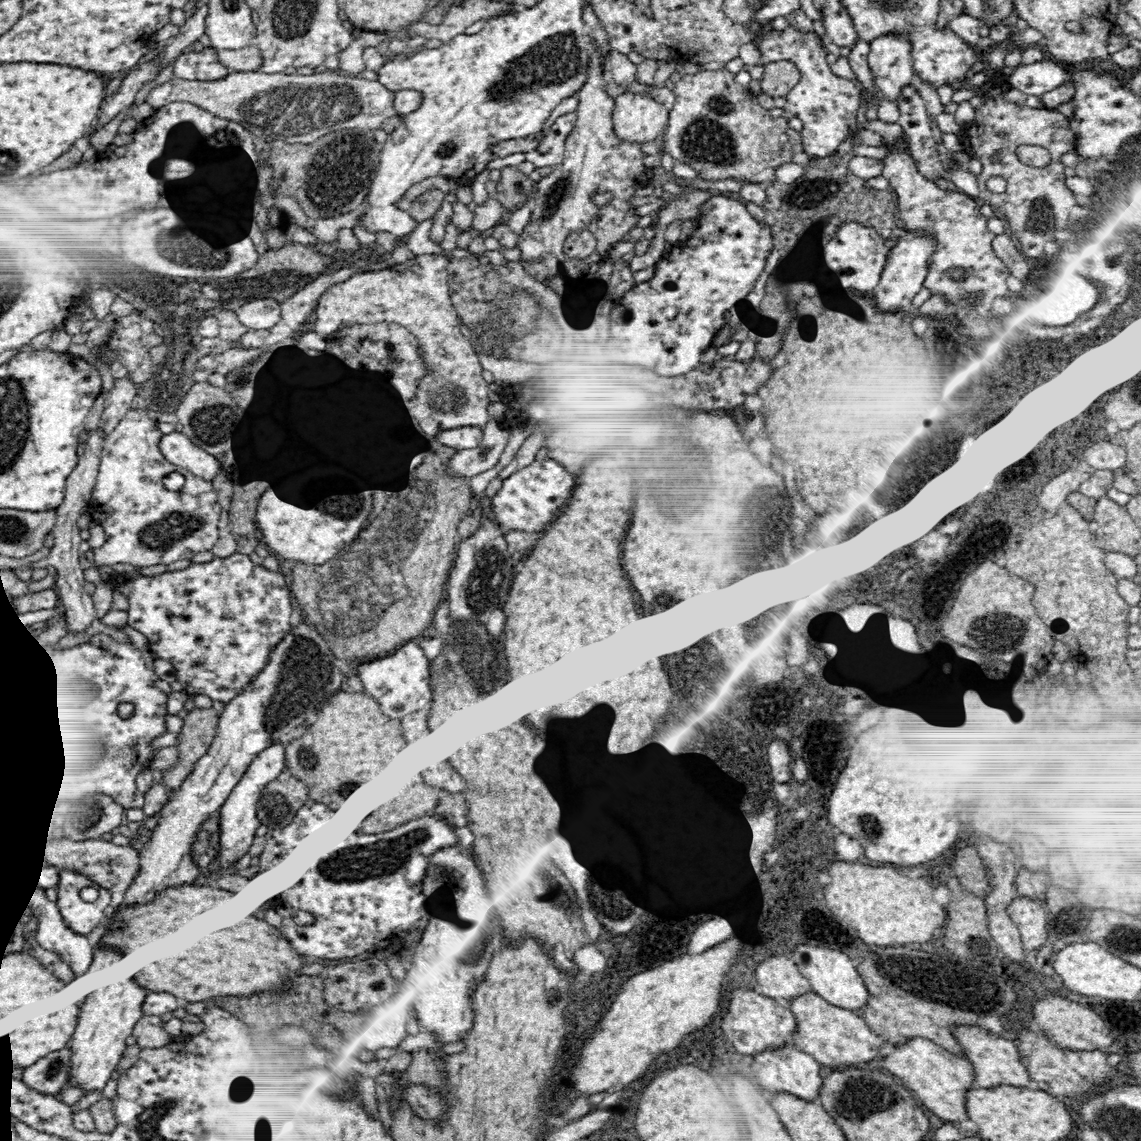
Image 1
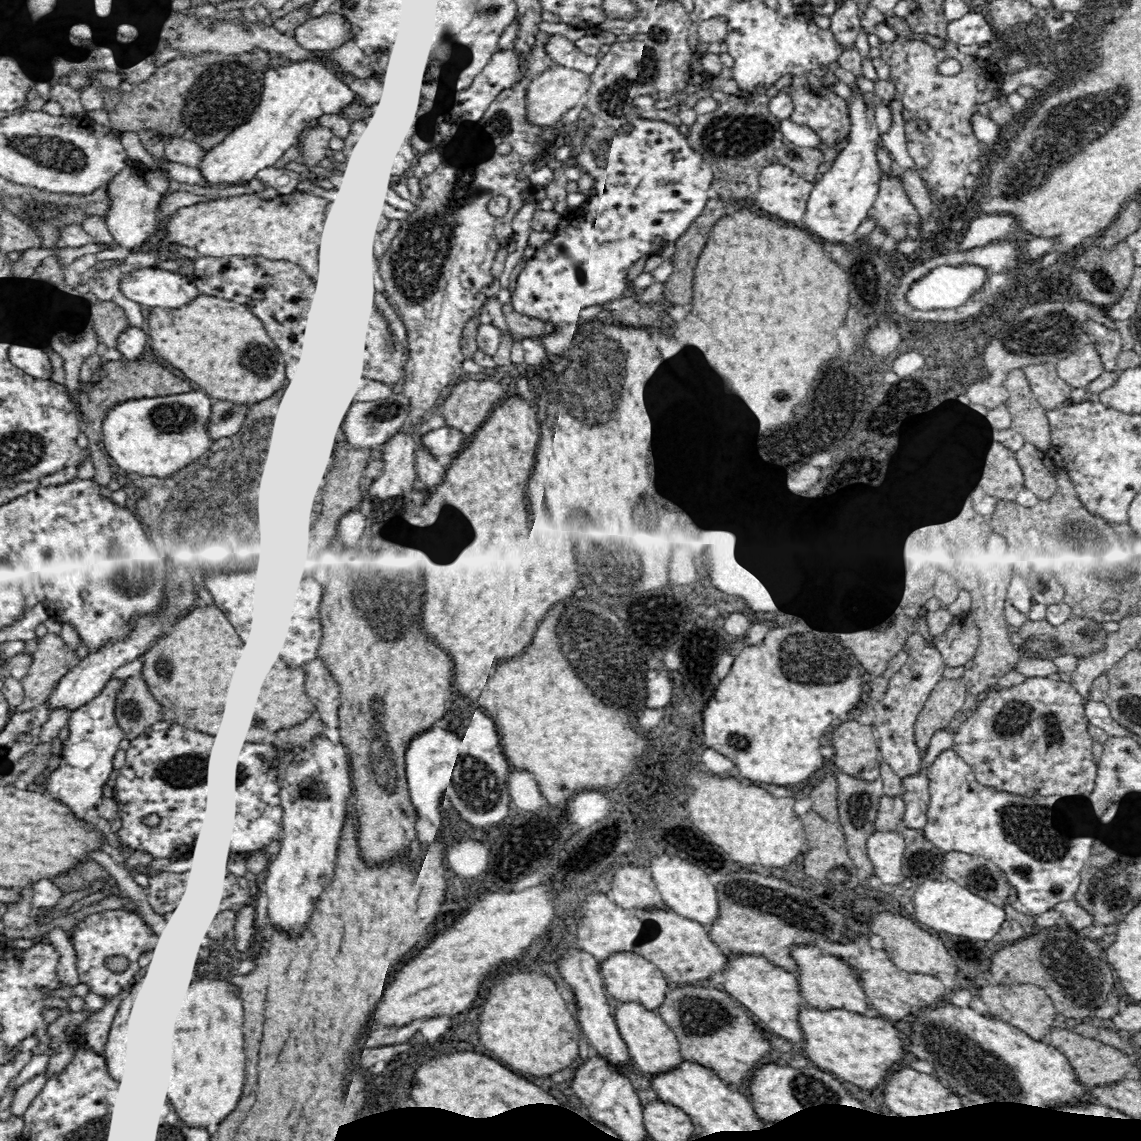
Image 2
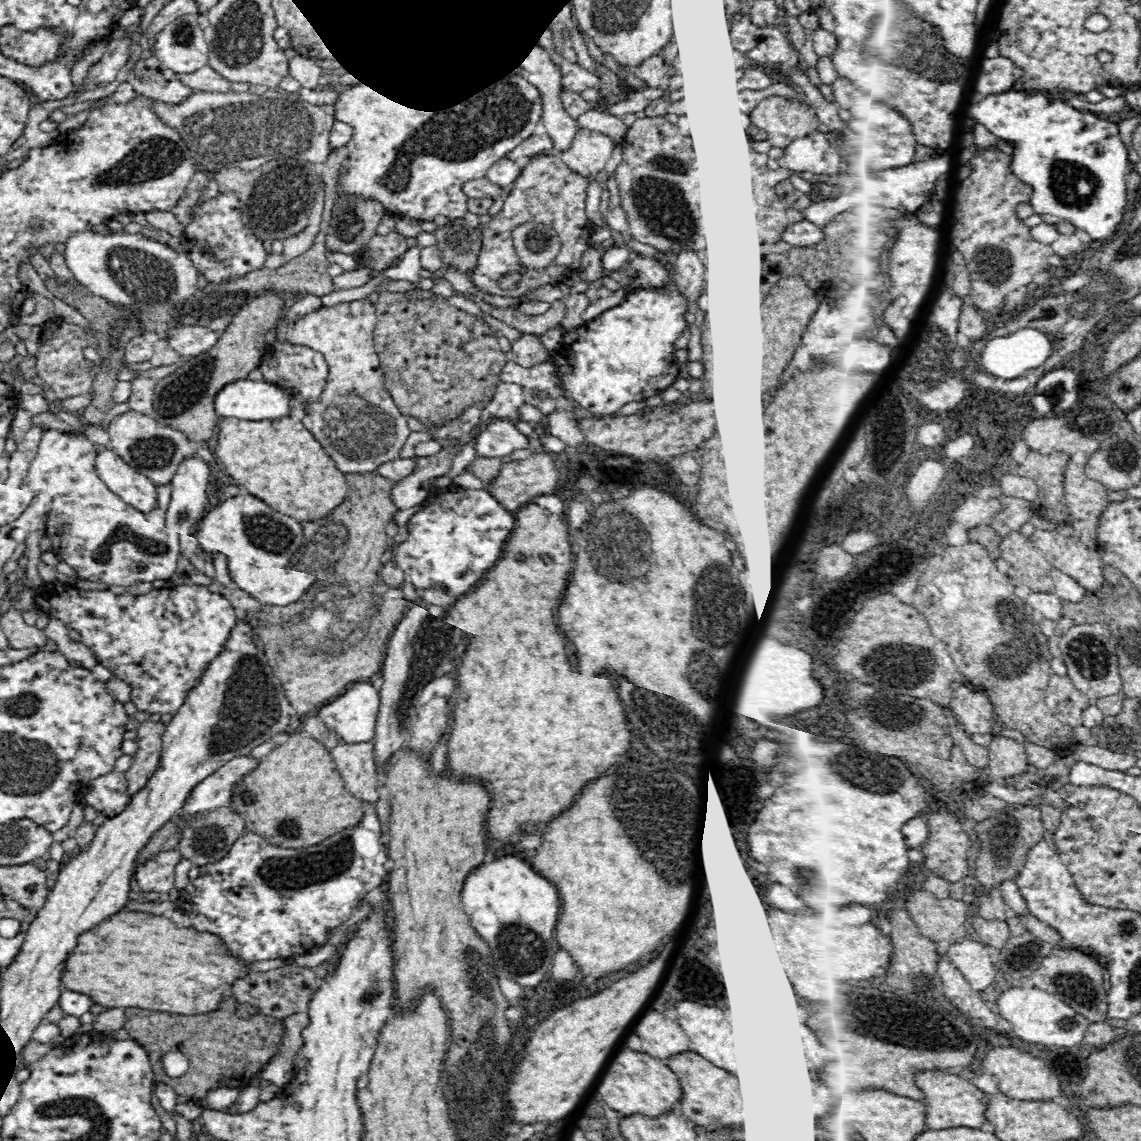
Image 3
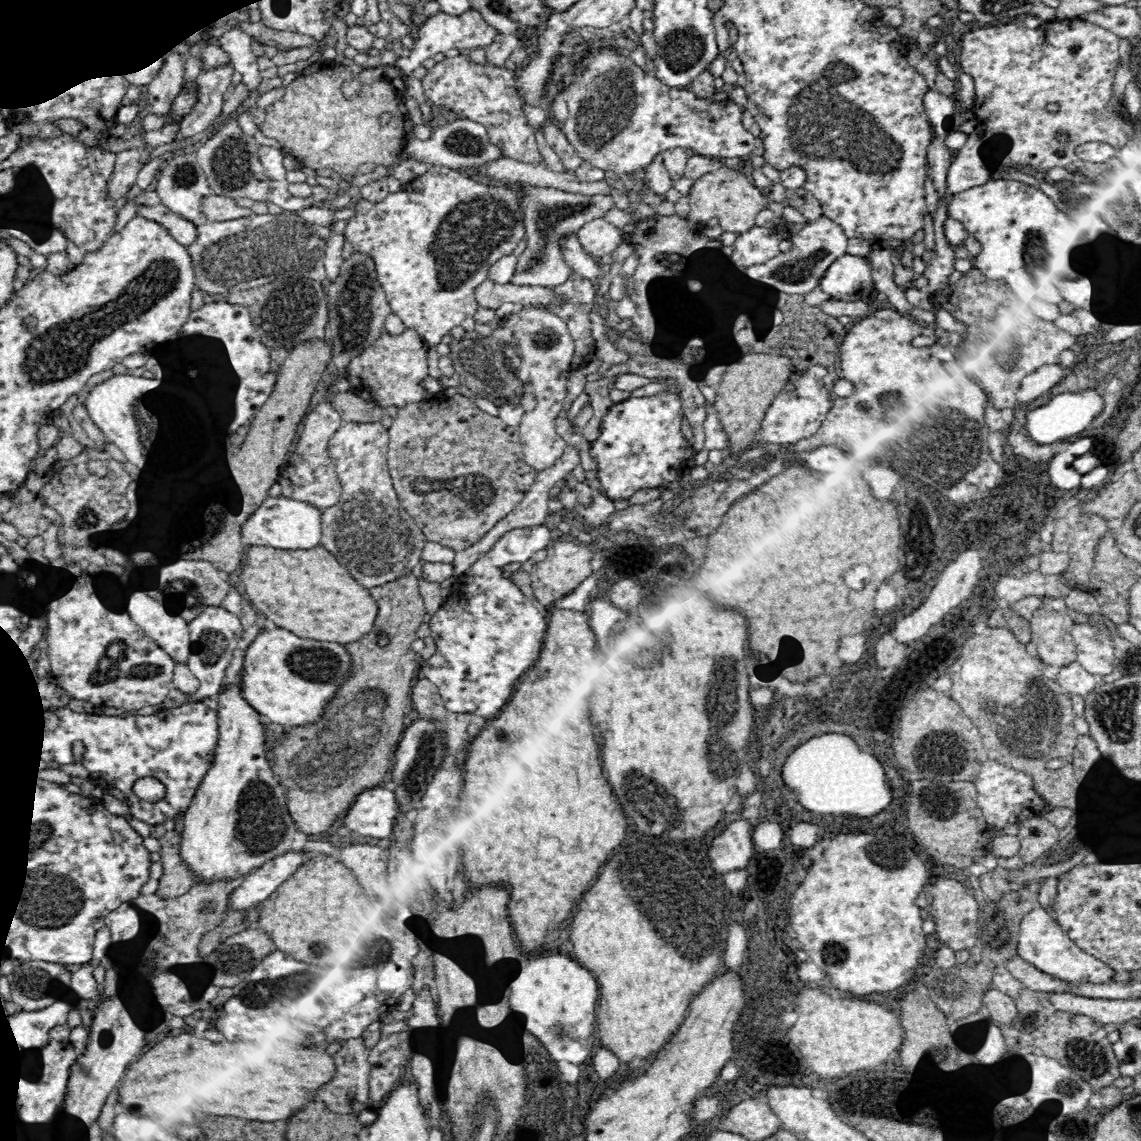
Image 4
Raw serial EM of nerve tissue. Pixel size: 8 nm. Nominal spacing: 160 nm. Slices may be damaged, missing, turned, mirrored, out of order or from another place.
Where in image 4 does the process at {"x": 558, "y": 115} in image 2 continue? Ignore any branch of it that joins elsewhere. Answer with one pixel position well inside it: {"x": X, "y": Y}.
{"x": 599, "y": 237}

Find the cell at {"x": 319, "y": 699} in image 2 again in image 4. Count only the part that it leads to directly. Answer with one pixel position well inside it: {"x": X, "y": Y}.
{"x": 368, "y": 863}

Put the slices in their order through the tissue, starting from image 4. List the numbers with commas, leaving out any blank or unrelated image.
4, 3, 1, 2

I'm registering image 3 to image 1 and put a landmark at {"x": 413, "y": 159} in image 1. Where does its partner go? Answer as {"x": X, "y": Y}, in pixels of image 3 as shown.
{"x": 349, "y": 193}

